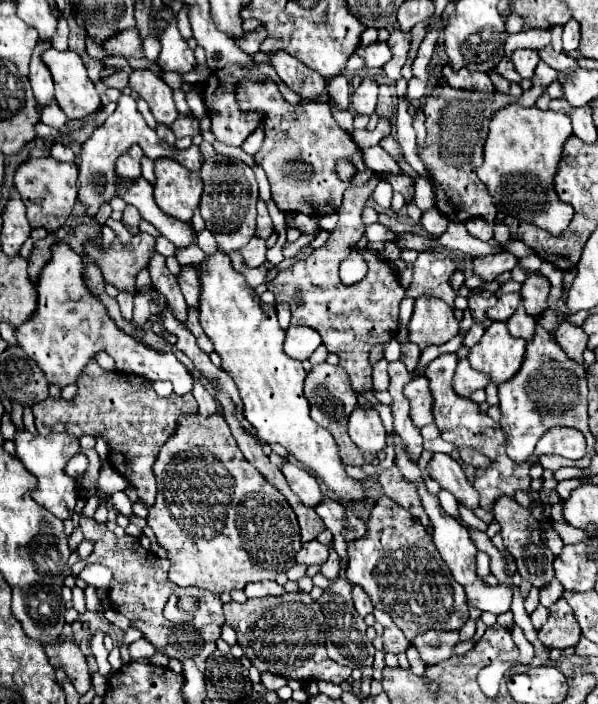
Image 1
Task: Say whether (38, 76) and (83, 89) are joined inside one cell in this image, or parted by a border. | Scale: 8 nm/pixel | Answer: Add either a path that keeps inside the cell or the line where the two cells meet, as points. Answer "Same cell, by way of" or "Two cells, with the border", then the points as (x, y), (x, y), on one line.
Two cells, with the border (52, 46), (43, 52), (42, 59), (51, 73), (54, 82), (54, 95), (56, 96), (54, 101)

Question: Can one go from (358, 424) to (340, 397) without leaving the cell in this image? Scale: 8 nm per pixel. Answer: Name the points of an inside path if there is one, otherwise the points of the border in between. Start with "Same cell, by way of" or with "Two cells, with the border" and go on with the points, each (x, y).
Two cells, with the border (359, 406), (353, 410), (353, 413), (350, 415), (350, 418), (348, 419), (349, 436), (351, 437), (351, 440), (363, 452), (376, 454)

